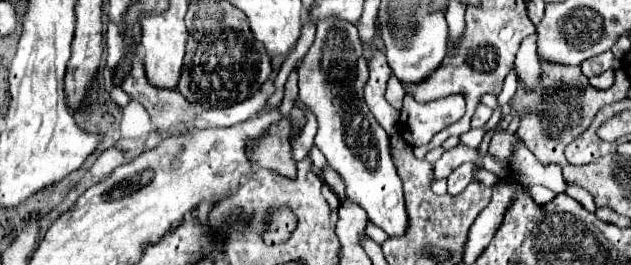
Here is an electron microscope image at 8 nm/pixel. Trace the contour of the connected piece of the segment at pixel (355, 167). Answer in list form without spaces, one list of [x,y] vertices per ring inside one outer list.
[[[323,18],[317,22],[317,36],[299,64],[299,100],[319,120],[315,146],[325,154],[347,184],[347,198],[363,206],[369,220],[389,236],[407,234],[409,216],[405,210],[401,178],[389,156],[389,136],[361,102],[369,70],[363,58],[363,44],[355,24],[341,18]]]

